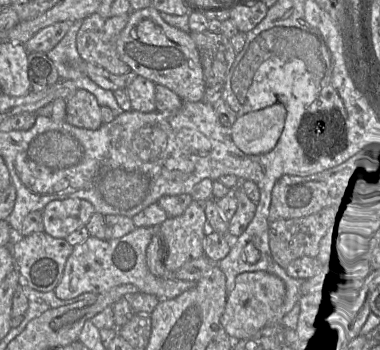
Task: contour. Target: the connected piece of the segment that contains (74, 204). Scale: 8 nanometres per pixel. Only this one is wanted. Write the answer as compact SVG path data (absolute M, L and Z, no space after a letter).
M84 199L53 200L42 210L44 232L54 238L65 238L75 230L86 227L95 212Z

